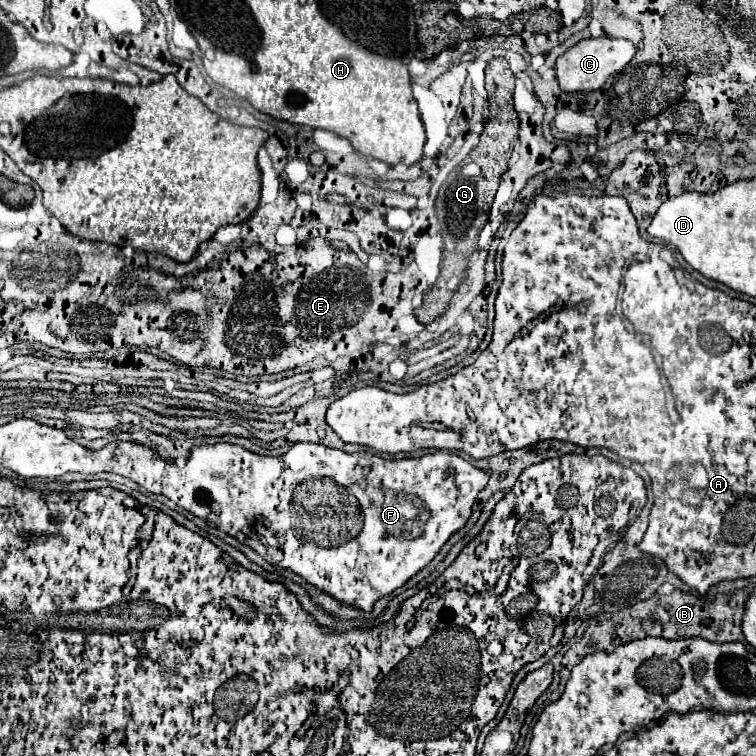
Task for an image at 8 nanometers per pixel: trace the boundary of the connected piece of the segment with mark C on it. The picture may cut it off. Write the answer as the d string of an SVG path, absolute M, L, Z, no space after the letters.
M587 38L569 48L563 56L557 58L557 80L563 92L589 92L589 90L599 90L607 78L615 72L621 72L631 58L635 56L635 46L629 40L621 38Z

